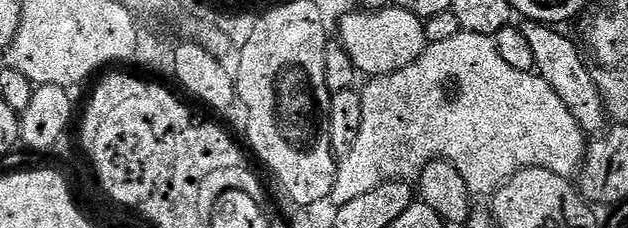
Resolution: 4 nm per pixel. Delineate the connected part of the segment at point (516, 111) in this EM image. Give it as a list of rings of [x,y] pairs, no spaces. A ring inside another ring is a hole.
[[[461,31],[457,34],[457,38],[449,38],[445,42],[437,42],[436,44],[428,44],[427,48],[421,54],[421,58],[417,58],[417,62],[413,62],[409,66],[405,66],[405,70],[397,70],[388,76],[377,76],[366,81],[367,85],[361,88],[363,101],[361,102],[362,121],[361,132],[357,137],[357,142],[353,145],[353,150],[341,160],[335,174],[335,185],[329,197],[330,203],[335,208],[345,206],[349,202],[353,202],[353,198],[361,198],[361,194],[369,194],[369,190],[377,190],[377,186],[381,186],[385,182],[393,182],[394,180],[402,180],[404,182],[418,181],[421,170],[425,170],[425,166],[429,166],[429,162],[434,160],[447,160],[453,166],[457,166],[457,171],[461,173],[461,178],[465,178],[465,186],[469,186],[472,197],[490,198],[494,196],[503,183],[509,178],[513,178],[521,170],[526,168],[544,168],[558,176],[570,177],[571,173],[571,140],[575,140],[581,136],[581,129],[573,114],[569,112],[564,102],[561,102],[556,91],[553,90],[549,83],[545,82],[545,78],[539,76],[534,71],[522,72],[521,70],[513,70],[513,66],[508,66],[501,59],[501,54],[497,54],[497,46],[492,37],[485,34],[473,34],[472,32]]]

